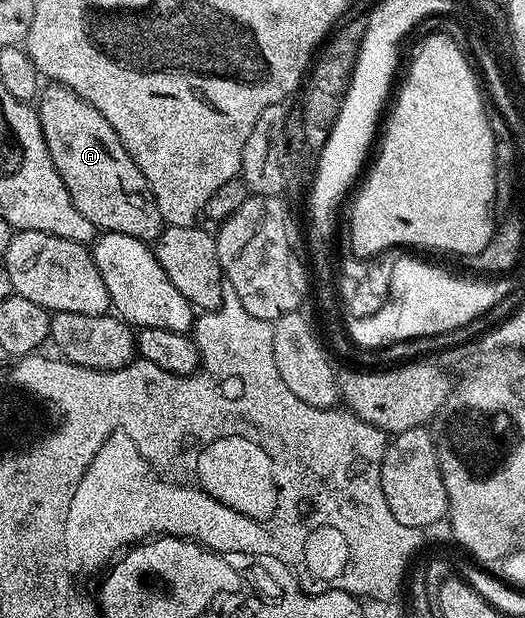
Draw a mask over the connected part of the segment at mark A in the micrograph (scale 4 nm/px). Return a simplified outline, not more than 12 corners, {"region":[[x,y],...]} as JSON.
{"region":[[55,82],[40,116],[54,170],[101,233],[166,227],[114,126]]}

